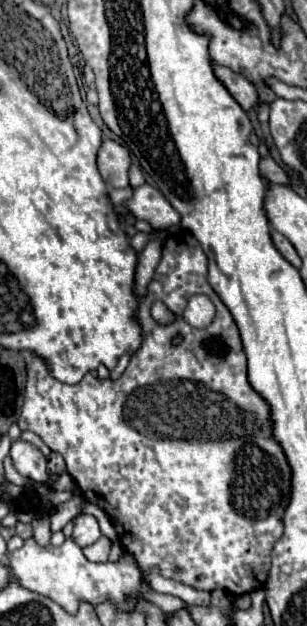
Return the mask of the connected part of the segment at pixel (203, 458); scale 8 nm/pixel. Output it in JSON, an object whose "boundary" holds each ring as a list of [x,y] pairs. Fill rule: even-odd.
{"boundary":[[[187,230],[173,234],[163,242],[163,256],[161,256],[161,262],[155,268],[155,276],[149,284],[149,294],[139,306],[139,326],[141,326],[143,342],[141,342],[139,350],[133,352],[129,368],[117,380],[111,380],[111,378],[101,380],[97,376],[97,372],[91,370],[79,384],[75,384],[75,386],[63,384],[63,382],[57,382],[49,374],[49,366],[45,366],[43,358],[37,358],[37,354],[31,354],[31,358],[27,362],[25,404],[23,404],[23,410],[21,410],[21,416],[19,416],[17,424],[19,424],[21,430],[31,430],[37,436],[41,436],[41,440],[53,452],[59,452],[65,458],[67,470],[69,470],[71,478],[75,480],[75,484],[79,484],[83,498],[91,504],[101,506],[101,510],[107,512],[107,516],[111,518],[111,522],[113,522],[113,526],[119,534],[121,546],[135,556],[141,570],[157,566],[165,578],[173,578],[173,580],[179,580],[187,586],[207,590],[207,592],[211,592],[215,588],[221,588],[221,590],[227,590],[233,596],[263,588],[267,584],[267,574],[269,574],[269,566],[271,566],[271,550],[283,534],[283,512],[289,504],[289,492],[291,492],[291,468],[287,464],[287,458],[285,458],[281,446],[271,438],[269,406],[249,386],[247,358],[245,358],[245,352],[243,352],[243,346],[241,346],[237,324],[235,324],[231,312],[227,310],[227,306],[213,292],[213,288],[207,284],[207,256],[205,256],[201,244],[197,242],[197,238],[193,238],[193,234],[189,234]],[[193,294],[205,294],[217,306],[215,320],[207,328],[191,328],[181,318],[181,314],[185,310],[185,298],[191,298]],[[155,300],[165,302],[169,306],[169,310],[179,316],[179,320],[169,324],[169,326],[159,326],[151,318],[151,304]],[[177,336],[181,336],[181,342],[173,344],[173,340]]]}

